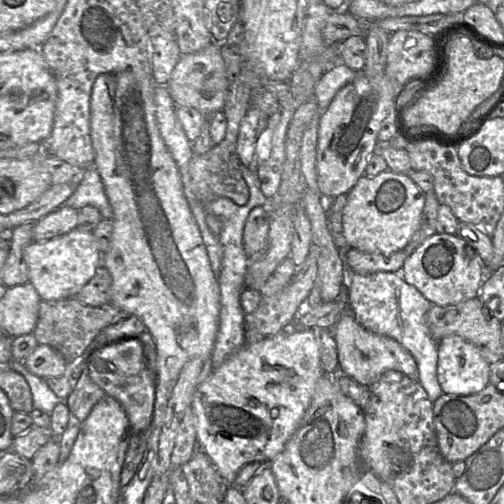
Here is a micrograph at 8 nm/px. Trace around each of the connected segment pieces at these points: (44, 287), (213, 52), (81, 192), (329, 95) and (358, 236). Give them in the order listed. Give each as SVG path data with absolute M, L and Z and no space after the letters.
M78 228L45 242L31 242L25 249L24 258L29 283L34 286L40 299L46 301L76 297L102 265L102 254L93 233L84 232Z
M213 42L196 53L182 55L166 86L176 106L195 108L205 116L222 111L228 90L228 79L220 44Z
M96 168L84 170L75 183L74 193L64 205L77 210L81 210L86 206L94 206L99 210L103 219L112 220L113 218L113 209Z
M339 62L321 76L314 88L314 97L320 108L320 114L321 111L325 111L328 108L337 92L345 85L351 83L357 74L356 71Z
M386 170L376 176L363 175L347 194L342 212L342 236L349 248L390 255L403 250L420 227L425 193L408 174Z

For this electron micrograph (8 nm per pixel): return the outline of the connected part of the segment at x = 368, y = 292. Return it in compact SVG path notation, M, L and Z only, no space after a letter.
M347 269L345 298L348 301L348 309L363 327L373 333L398 341L411 353L417 364L418 381L427 392L429 399L434 402L440 397L443 391L437 379L438 342L431 336L426 323L426 316L432 304L423 294L408 284L400 273L377 272L370 275L360 275Z

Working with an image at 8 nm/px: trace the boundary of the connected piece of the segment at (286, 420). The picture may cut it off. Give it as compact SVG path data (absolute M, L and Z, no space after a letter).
M312 328L301 331L281 331L256 342L245 343L233 352L218 368L212 370L209 377L202 382L193 395L192 410L195 418L196 440L199 447L207 454L218 473L229 485L233 485L238 471L251 462L271 462L284 449L287 441L299 427L301 420L308 409L316 384L324 371L321 364L319 347L320 331L323 328Z

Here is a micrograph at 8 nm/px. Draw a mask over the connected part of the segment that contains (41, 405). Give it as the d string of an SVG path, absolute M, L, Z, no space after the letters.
M14 361L5 364L6 368L10 368L21 374L30 387L33 400L33 408L41 410L47 414L51 414L56 404L63 402L48 387L44 379L29 372L23 361Z

